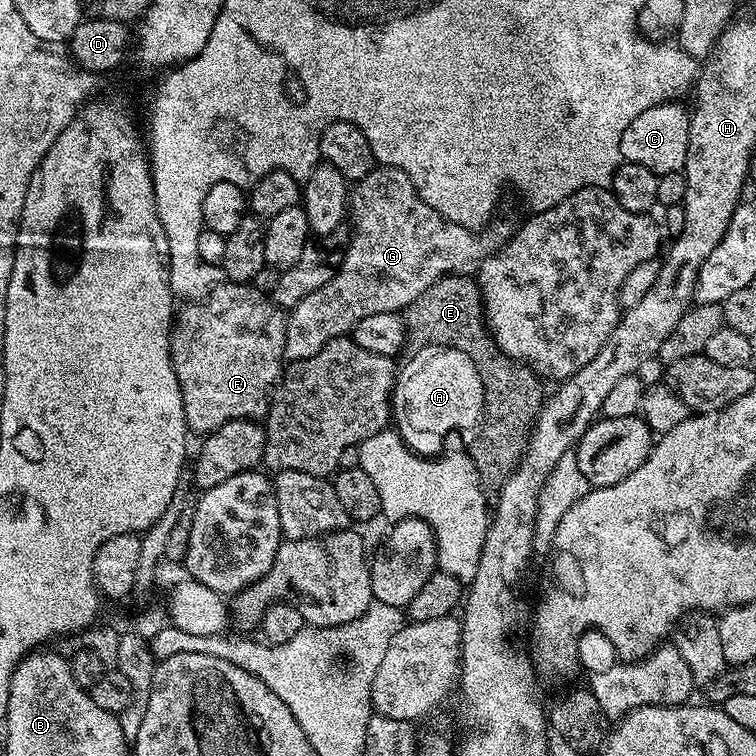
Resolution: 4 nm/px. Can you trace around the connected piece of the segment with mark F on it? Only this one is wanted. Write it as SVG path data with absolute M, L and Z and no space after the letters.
M225 282L219 284L209 296L195 302L188 302L183 305L184 309L175 313L172 322L172 337L170 338L170 354L172 355L172 365L174 366L174 374L178 378L178 386L182 390L182 406L186 414L186 422L189 429L193 433L207 434L218 430L222 426L226 426L226 422L234 422L235 420L254 420L259 421L261 418L267 417L268 408L272 404L272 393L276 391L285 371L286 357L286 326L288 318L285 309L279 308L271 295L267 291L259 292L256 286L252 284L233 284Z

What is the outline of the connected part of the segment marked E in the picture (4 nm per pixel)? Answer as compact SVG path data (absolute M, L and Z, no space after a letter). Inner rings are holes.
M449 274L434 282L434 286L422 290L406 309L406 344L412 350L430 347L428 340L440 340L440 344L464 344L464 348L476 356L476 367L484 372L484 384L488 384L488 428L484 428L484 436L476 440L473 462L481 485L488 490L498 490L520 467L546 391L533 368L519 364L497 346L483 315L484 302L480 299L480 286L475 279L468 274Z

